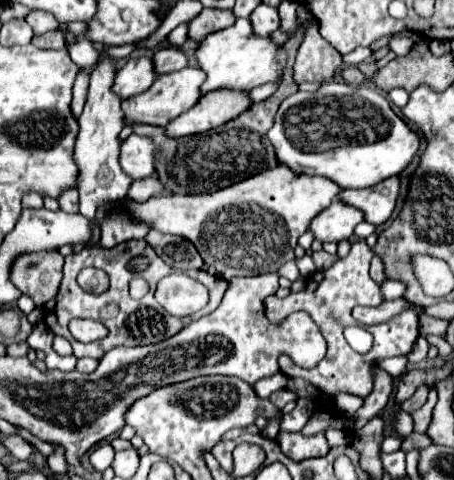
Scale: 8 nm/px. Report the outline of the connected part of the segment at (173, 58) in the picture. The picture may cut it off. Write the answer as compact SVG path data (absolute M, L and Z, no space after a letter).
M175 46L159 48L153 54L153 60L155 60L155 74L157 76L167 74L167 72L175 72L175 70L181 70L181 68L187 66L185 54L179 48L175 48Z

